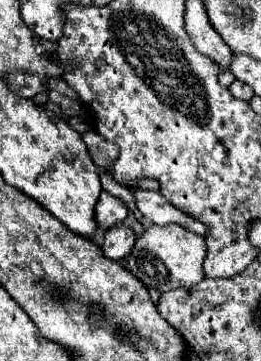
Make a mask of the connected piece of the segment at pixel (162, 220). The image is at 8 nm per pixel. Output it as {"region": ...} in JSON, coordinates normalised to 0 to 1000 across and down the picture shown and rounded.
{"region":[[[521,526],[521,576],[544,587],[552,604],[567,604],[582,620],[636,626],[636,620],[682,620],[743,648],[789,648],[789,626],[720,593],[690,587],[674,571],[636,560],[621,537],[575,532],[575,526]]]}

